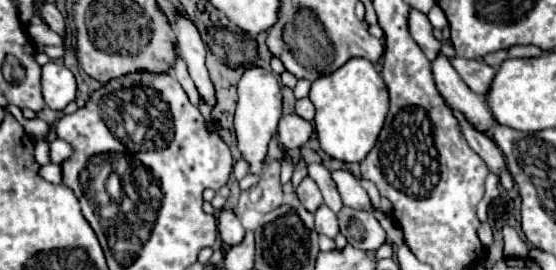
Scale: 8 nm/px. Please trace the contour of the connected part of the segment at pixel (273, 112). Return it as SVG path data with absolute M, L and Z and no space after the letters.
M248 67L238 83L238 107L234 115L234 127L238 135L238 147L242 157L250 163L252 173L260 173L262 161L268 153L268 141L276 131L276 125L282 115L282 91L276 75L262 67Z

